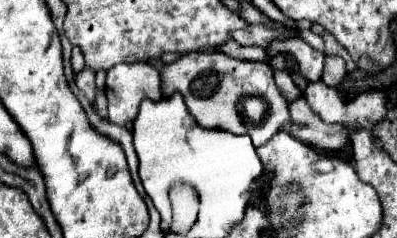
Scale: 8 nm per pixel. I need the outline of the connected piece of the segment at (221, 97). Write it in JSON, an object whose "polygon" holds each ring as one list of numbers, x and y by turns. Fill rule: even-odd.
{"polygon":[[187,52,179,60,163,66,161,90,163,96,173,96,173,92,183,94,185,104,199,126,227,130,233,134,247,134,251,136,255,146,269,142,271,136,279,132,281,124,289,122,289,104,285,96,279,92,279,88,275,86,273,72,265,62,235,60,231,56,223,56,223,52,211,52,211,54],[243,96,259,96,267,102,263,126,245,126,237,108]]}

